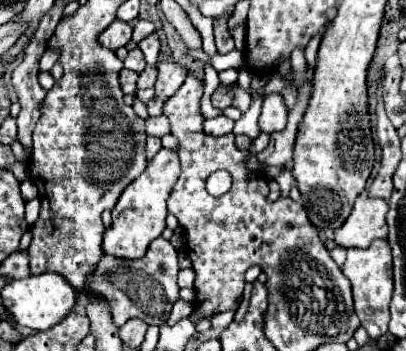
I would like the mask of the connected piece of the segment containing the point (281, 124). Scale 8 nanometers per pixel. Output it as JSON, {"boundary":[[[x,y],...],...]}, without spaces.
{"boundary":[[[272,93],[264,99],[262,103],[262,113],[260,113],[260,131],[264,133],[274,133],[274,131],[284,131],[288,119],[288,109],[284,105],[284,97],[280,93]]]}

